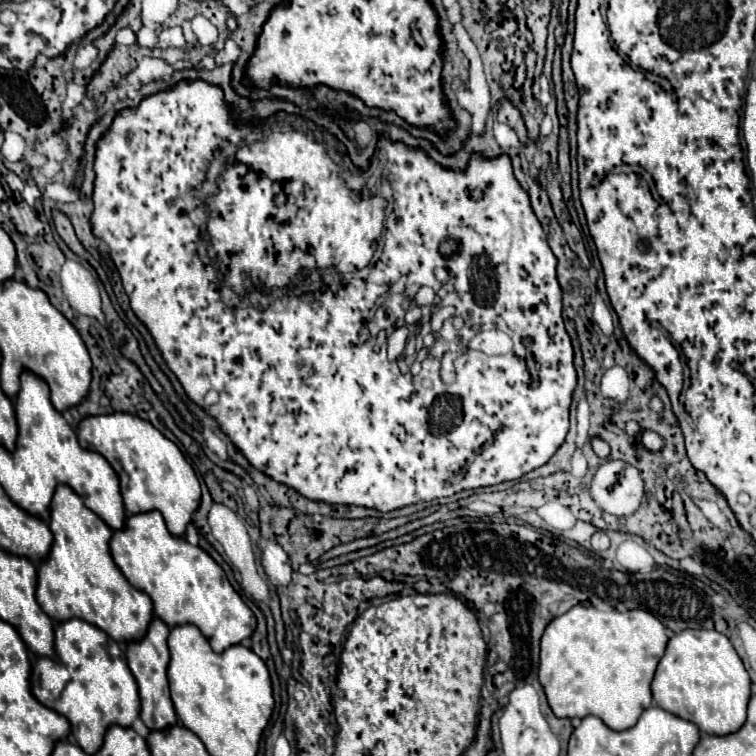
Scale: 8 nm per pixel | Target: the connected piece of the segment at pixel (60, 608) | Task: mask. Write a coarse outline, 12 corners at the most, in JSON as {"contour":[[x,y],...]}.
{"contour":[[66,484],[36,600],[116,642],[142,638],[152,600],[108,548],[112,528]]}

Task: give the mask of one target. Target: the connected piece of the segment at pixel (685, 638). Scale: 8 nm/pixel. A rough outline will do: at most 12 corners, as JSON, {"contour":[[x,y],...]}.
{"contour":[[716,630],[668,640],[660,708],[724,736],[744,724],[750,676]]}

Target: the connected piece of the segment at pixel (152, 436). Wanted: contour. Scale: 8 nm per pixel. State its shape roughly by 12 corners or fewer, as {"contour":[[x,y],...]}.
{"contour":[[136,414],[86,416],[78,442],[120,478],[128,514],[174,536],[200,504],[180,448]]}

